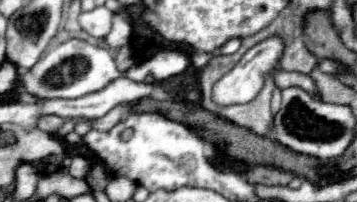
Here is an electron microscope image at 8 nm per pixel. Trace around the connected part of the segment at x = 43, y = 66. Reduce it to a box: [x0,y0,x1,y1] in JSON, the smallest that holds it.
[20,40,122,98]

